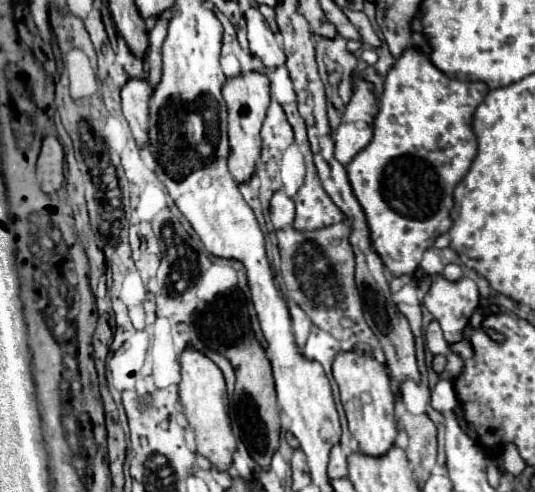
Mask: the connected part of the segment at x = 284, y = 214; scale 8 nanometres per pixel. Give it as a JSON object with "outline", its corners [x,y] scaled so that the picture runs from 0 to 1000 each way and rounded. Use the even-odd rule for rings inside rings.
{"outline":[[[520,388],[508,400],[505,445],[508,445],[508,457],[512,457],[516,470],[535,465],[535,461],[542,461],[550,453],[550,413],[531,388]]]}

